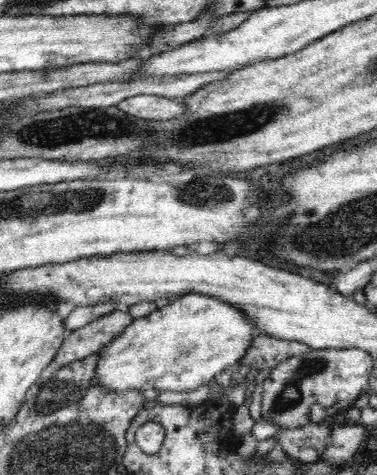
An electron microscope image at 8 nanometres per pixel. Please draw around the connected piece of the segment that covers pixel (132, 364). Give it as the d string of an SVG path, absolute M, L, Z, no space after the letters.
M191 294L172 300L170 305L158 308L147 316L132 320L108 345L99 349L99 387L106 391L192 391L201 385L224 378L226 369L235 366L244 357L251 339L258 333L255 323L236 309L212 297Z

